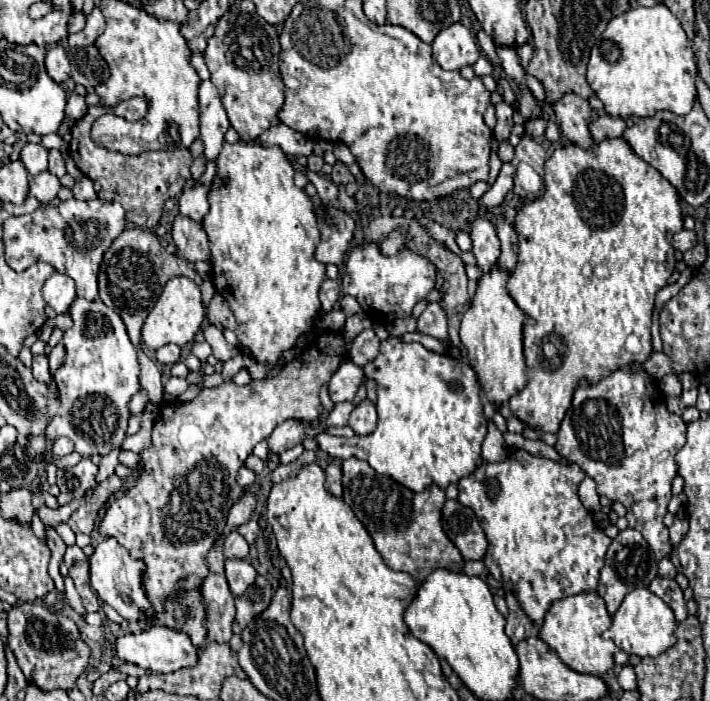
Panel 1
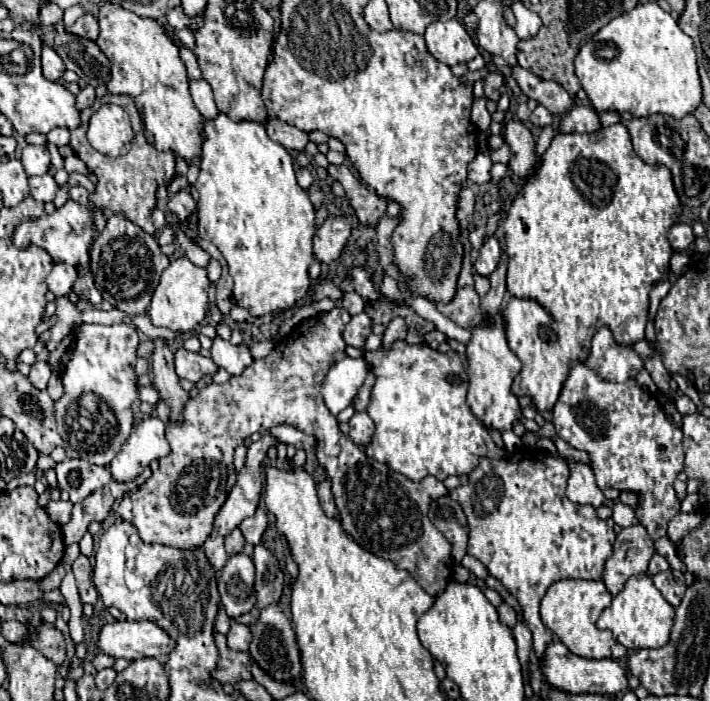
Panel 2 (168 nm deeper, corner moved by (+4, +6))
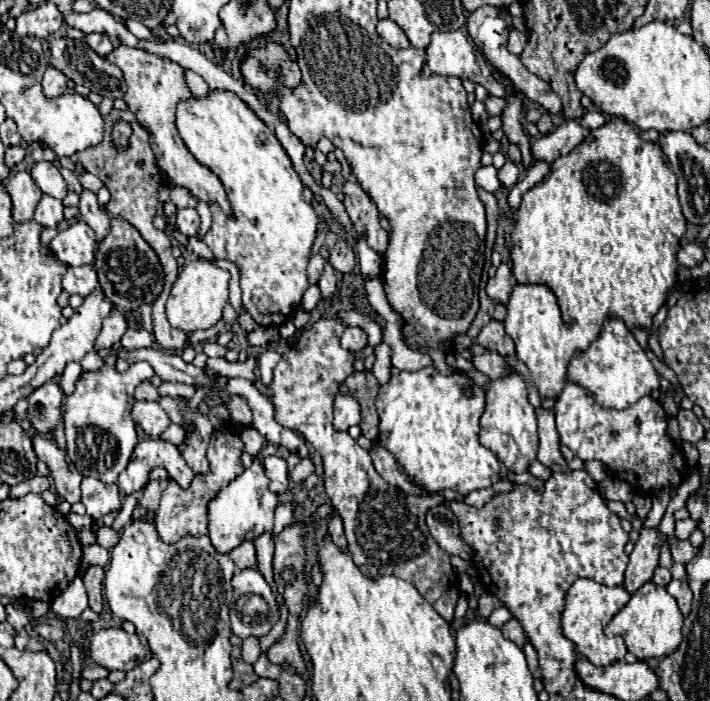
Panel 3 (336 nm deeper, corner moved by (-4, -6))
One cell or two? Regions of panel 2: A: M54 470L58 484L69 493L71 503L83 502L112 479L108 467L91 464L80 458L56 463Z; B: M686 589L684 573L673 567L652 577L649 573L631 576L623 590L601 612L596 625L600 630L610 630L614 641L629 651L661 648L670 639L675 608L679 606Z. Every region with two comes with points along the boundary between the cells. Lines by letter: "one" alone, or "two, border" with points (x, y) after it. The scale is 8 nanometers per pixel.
A: one
B: two, border (652, 577), (651, 582), (654, 587), (675, 607)

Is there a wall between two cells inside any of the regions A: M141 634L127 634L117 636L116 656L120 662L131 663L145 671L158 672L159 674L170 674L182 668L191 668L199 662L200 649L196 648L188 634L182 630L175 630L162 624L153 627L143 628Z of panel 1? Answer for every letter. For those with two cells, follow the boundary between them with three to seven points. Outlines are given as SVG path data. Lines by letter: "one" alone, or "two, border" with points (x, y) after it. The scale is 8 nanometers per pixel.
A: one

